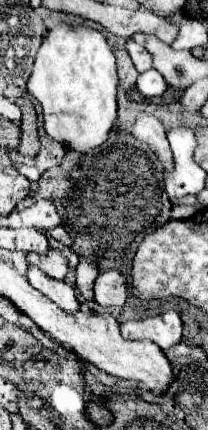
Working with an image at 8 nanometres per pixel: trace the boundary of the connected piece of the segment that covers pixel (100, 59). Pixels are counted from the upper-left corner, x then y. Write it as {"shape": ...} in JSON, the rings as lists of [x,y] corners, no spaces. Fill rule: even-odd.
{"shape":[[[60,23],[54,29],[50,29],[36,53],[34,67],[28,79],[28,93],[36,97],[44,109],[44,129],[46,133],[66,143],[68,147],[88,153],[90,149],[102,145],[108,139],[108,131],[116,123],[116,57],[102,35],[102,31],[86,27],[86,25],[68,25]]]}

